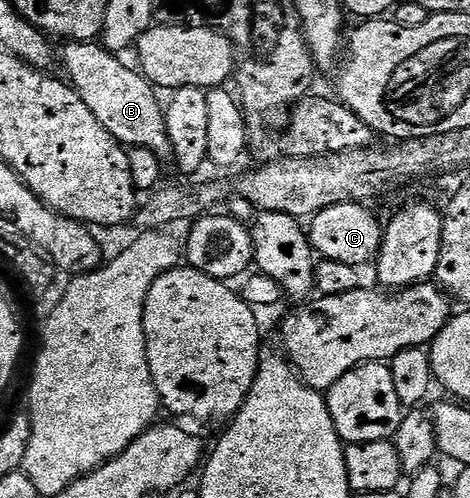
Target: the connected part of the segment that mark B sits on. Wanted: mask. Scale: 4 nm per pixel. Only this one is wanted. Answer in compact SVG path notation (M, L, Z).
M68 42L64 47L64 68L68 71L67 79L70 81L77 94L90 106L90 114L106 126L106 130L112 137L128 148L149 148L161 162L172 160L172 146L166 132L164 121L164 108L162 100L159 100L157 89L144 79L143 75L135 67L127 68L119 55L113 54L100 42Z

